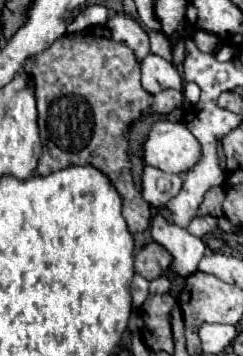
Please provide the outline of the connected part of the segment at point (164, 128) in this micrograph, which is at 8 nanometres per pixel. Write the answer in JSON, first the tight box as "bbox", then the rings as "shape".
{"bbox":[142,120,200,174],"shape":[[[158,120],[142,146],[142,158],[162,172],[184,174],[200,160],[200,144],[184,124]]]}

